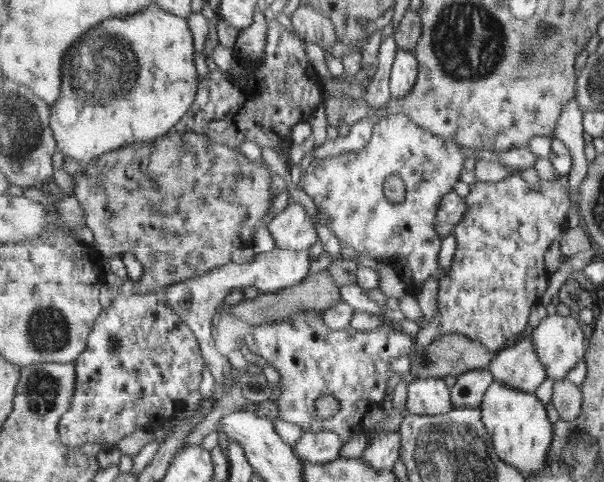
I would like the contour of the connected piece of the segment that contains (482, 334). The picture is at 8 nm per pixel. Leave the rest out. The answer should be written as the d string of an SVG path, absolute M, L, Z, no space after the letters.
M517 169L512 172L511 175L497 183L475 181L472 186L470 186L470 193L465 197L469 210L467 210L465 218L457 224L457 228L454 230L454 236L458 245L456 246L456 253L454 254L450 269L451 273L449 273L447 277L443 277L439 280L439 291L437 293L437 300L439 302L437 304L438 315L435 315L428 321L419 320L419 333L415 340L415 351L410 355L405 354L405 356L399 356L399 358L391 360L391 362L389 362L390 372L405 374L412 371L411 360L415 358L416 354L425 350L425 348L427 348L435 339L445 335L456 333L467 336L471 340L479 341L481 344L484 344L491 352L498 354L501 350L510 346L509 340L511 340L511 338L515 338L515 336L519 338L519 334L528 331L527 326L530 326L530 317L532 316L531 310L533 310L533 306L541 300L541 296L545 294L545 290L547 290L547 286L549 286L549 272L547 271L547 268L545 268L545 254L549 252L551 244L553 244L558 238L561 239L564 232L569 229L568 215L573 212L573 204L565 180L561 179L560 182L557 182L557 180L550 182L539 178L538 183L536 184L537 186L539 185L539 189L538 191L534 191L532 188L533 186L528 184L527 177L529 177L529 175L526 172Z

